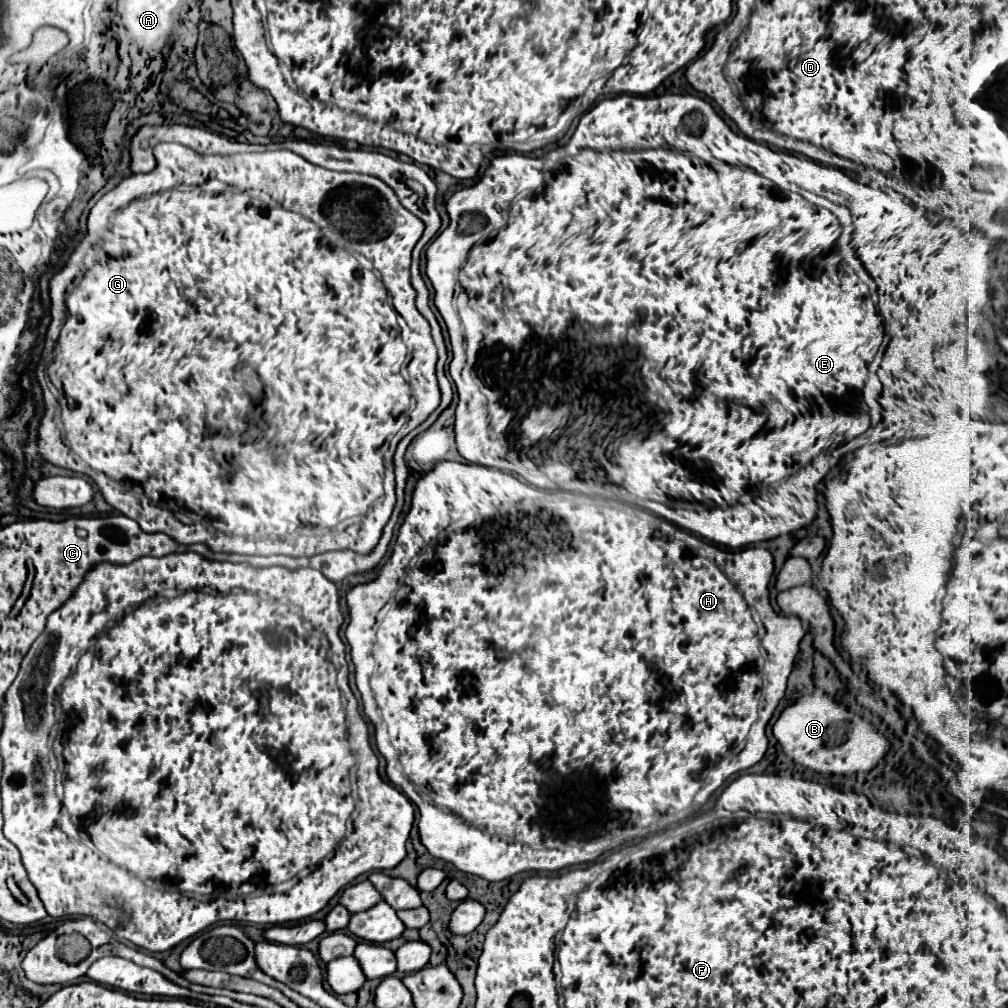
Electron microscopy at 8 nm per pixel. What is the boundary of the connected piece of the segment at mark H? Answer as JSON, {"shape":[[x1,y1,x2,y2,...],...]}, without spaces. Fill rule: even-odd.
{"shape":[[446,460,438,462,436,468,432,472,428,472,426,476,422,476,418,480,416,488,414,488,412,508,406,514,404,524,398,530,398,538,396,538,392,556,386,560,386,564,382,568,378,568,374,580,358,584,346,594,348,608,350,608,350,624,346,628,346,640,350,644,352,662,356,666,356,686,360,690,360,694,362,694,364,714,376,726,376,746,380,748,380,754,386,758,388,780,394,786,402,788,402,792,420,810,420,822,418,822,420,840,428,848,428,852,432,856,444,860,444,862,454,864,462,872,468,872,468,874,474,874,474,876,480,876,480,878,486,878,486,880,492,880,492,882,506,880,506,878,510,878,510,876,514,876,518,872,526,872,526,870,550,870,550,872,554,872,554,870,562,870,566,866,592,862,600,854,620,846,622,842,628,842,632,838,644,838,648,834,656,834,656,832,660,832,660,830,664,830,664,828,668,828,672,824,682,822,684,818,694,814,698,810,698,806,702,806,732,774,736,774,740,770,746,770,746,768,754,766,756,762,760,762,764,752,768,750,766,726,768,726,778,702,782,700,782,696,786,692,786,680,788,680,788,676,792,672,792,666,794,666,794,660,796,660,796,654,798,654,798,644,806,634,806,624,798,616,782,616,772,608,772,602,770,602,772,576,774,576,774,558,766,548,722,550,718,546,702,542,700,538,680,530,678,526,666,522,664,518,660,518,656,514,648,514,648,510,642,510,642,508,618,502,618,500,604,500,604,498,588,500,582,494,572,494,572,492,564,492,564,490,554,490,554,492,538,490,534,486,526,486,524,482,520,482,516,476,512,476,508,472,500,472,500,470,492,470,492,468,484,468,484,466,474,466,474,464,462,464,462,462,446,462],[714,766,718,766,718,774,702,774,704,770,710,770]]}

